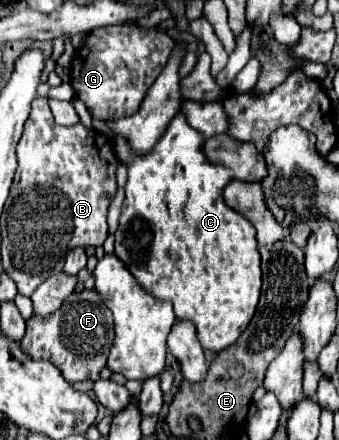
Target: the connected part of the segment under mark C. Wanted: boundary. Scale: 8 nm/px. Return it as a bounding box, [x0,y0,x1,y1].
[115,111,261,351]

